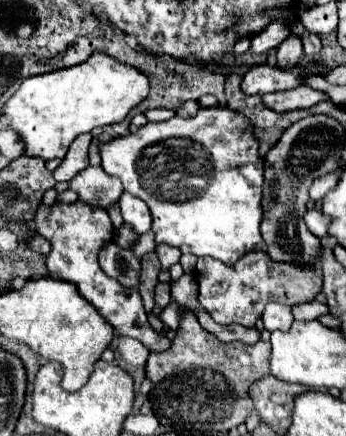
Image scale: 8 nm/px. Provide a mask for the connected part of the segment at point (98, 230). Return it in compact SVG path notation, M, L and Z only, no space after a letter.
M83 202L75 204L53 204L51 208L41 206L35 216L37 232L51 242L51 252L47 254L47 268L49 274L55 278L61 278L65 282L71 282L77 286L79 294L95 306L95 310L109 322L121 336L131 336L143 342L149 350L165 350L171 342L157 334L149 322L147 314L143 310L141 296L135 288L119 288L119 282L105 276L105 272L99 268L97 256L99 250L115 238L115 230L111 226L109 214L103 208L87 206Z

